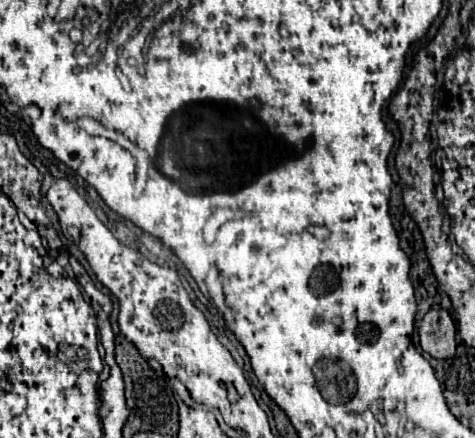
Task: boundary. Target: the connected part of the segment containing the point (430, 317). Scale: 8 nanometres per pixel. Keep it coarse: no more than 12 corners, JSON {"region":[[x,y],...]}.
{"region":[[430,310],[420,346],[436,360],[456,352],[456,324],[448,310]]}

